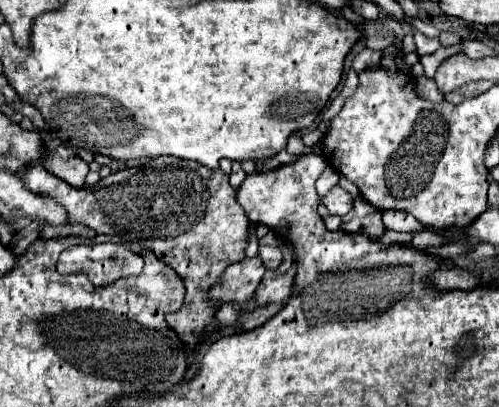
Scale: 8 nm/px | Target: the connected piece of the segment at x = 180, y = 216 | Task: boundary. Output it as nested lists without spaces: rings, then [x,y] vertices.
[[[165,155],[165,157],[149,159],[147,163],[131,169],[111,173],[109,177],[99,179],[95,185],[83,189],[71,187],[69,183],[61,181],[59,177],[53,177],[49,171],[45,171],[45,167],[35,163],[19,171],[19,177],[25,183],[25,187],[35,195],[55,199],[57,203],[61,203],[69,215],[67,225],[79,223],[97,233],[117,235],[123,241],[137,243],[145,249],[151,249],[157,255],[157,259],[173,267],[177,275],[183,279],[187,293],[181,309],[167,315],[167,323],[183,339],[183,343],[197,347],[199,333],[213,323],[213,315],[215,315],[215,311],[209,307],[209,295],[207,295],[209,287],[217,283],[219,275],[225,271],[227,265],[245,259],[245,249],[247,249],[249,219],[235,199],[237,191],[229,185],[229,175],[225,175],[221,169],[209,171],[207,167],[195,161],[185,161],[179,157]]]

